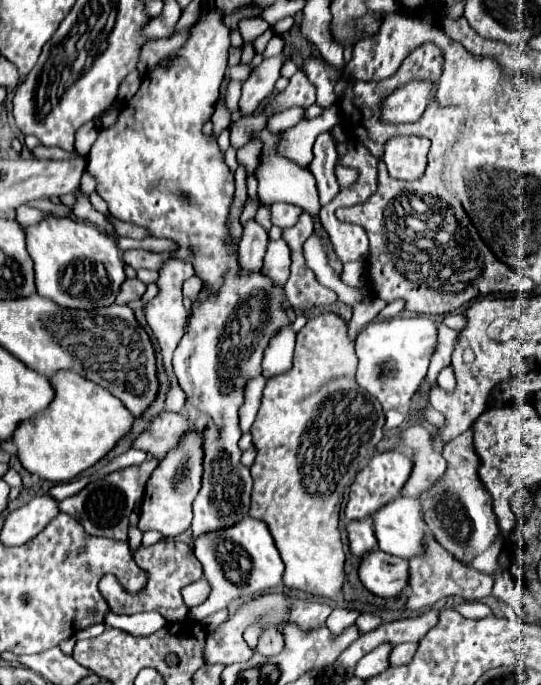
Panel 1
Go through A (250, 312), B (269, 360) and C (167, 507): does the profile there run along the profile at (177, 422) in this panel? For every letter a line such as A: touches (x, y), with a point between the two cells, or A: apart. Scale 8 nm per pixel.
A: touches (186, 419)
B: apart
C: touches (176, 444)

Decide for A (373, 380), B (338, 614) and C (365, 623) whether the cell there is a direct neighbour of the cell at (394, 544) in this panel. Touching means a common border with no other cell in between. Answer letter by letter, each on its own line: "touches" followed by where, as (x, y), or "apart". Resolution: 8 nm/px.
A: apart
B: apart
C: apart

